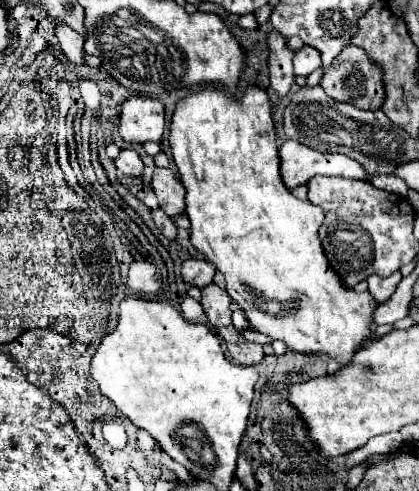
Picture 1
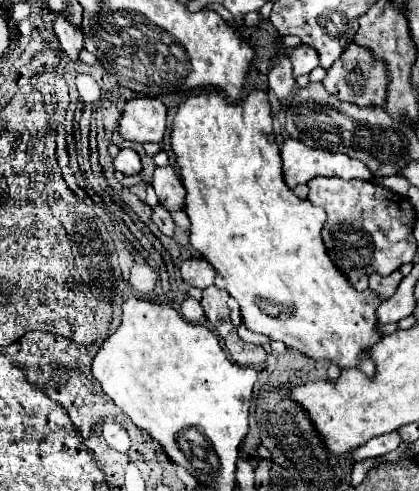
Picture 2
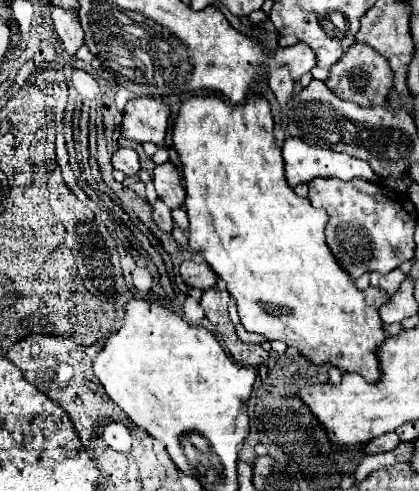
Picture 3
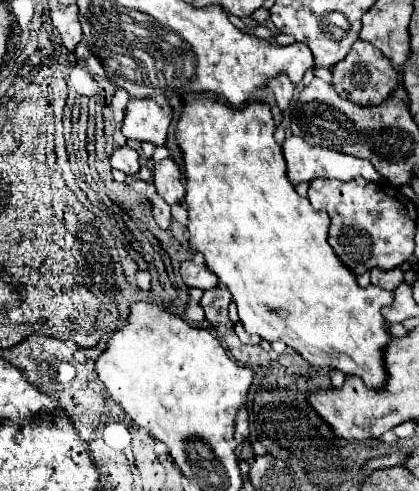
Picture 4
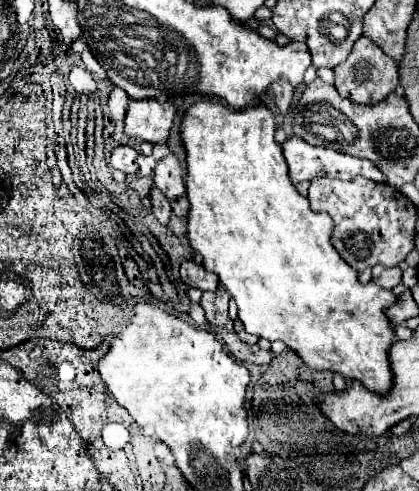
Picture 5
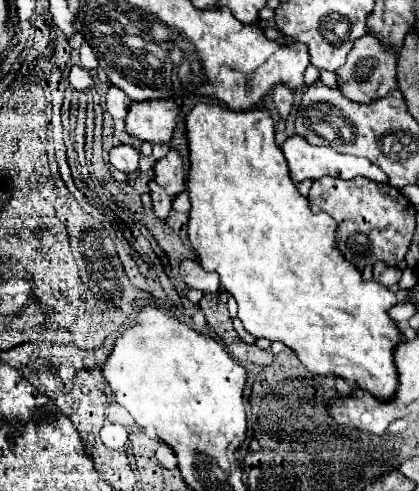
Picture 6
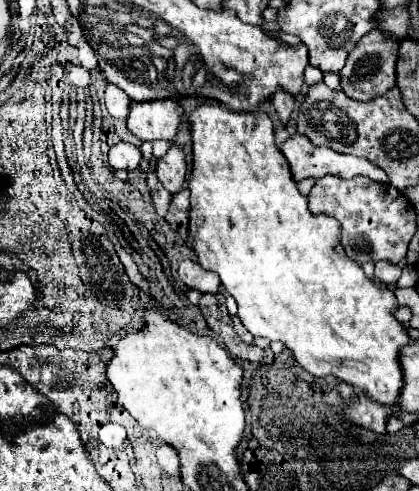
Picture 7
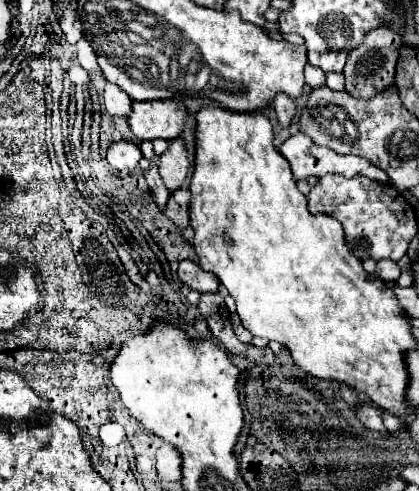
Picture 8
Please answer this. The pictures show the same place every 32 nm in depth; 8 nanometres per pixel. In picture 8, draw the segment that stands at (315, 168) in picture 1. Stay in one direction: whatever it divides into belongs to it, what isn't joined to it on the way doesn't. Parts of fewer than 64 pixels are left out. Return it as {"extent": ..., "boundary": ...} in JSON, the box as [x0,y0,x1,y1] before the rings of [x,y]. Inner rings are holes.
{"extent":[278,132,388,182],"boundary":[[[302,132],[290,136],[278,150],[280,150],[282,156],[290,162],[290,168],[292,168],[292,174],[294,174],[296,180],[304,180],[304,178],[308,178],[308,176],[322,178],[324,174],[342,174],[344,178],[352,178],[352,176],[360,174],[360,176],[366,176],[366,178],[376,180],[376,182],[388,182],[386,172],[380,170],[380,168],[376,168],[376,166],[370,164],[368,160],[358,158],[358,156],[342,156],[342,154],[332,152],[330,148],[316,146],[316,144],[312,144],[312,140],[308,140],[308,136],[304,136]]]}

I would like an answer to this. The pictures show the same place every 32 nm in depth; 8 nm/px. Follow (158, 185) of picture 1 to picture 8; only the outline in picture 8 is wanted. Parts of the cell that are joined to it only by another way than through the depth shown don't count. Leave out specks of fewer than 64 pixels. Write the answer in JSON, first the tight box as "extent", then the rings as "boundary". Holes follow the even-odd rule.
{"extent":[158,138,190,192],"boundary":[[[176,138],[170,142],[168,150],[158,158],[158,172],[160,172],[160,178],[164,180],[164,186],[170,192],[182,188],[188,168],[190,168],[190,162],[186,156],[184,142]]]}

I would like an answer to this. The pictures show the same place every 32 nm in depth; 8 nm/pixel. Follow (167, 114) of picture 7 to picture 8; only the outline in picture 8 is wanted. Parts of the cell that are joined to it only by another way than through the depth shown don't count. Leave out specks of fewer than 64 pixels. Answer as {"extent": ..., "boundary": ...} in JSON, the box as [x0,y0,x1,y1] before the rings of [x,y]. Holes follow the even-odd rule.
{"extent":[128,100,186,140],"boundary":[[[176,100],[132,102],[128,126],[138,140],[174,140],[184,128],[186,108]]]}

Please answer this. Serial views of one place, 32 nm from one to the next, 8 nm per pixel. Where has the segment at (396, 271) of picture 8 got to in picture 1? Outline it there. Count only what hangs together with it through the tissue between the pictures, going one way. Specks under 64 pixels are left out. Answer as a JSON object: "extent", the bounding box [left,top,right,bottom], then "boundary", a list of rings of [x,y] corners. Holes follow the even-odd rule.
{"extent":[368,272,402,304],"boundary":[[[394,272],[392,276],[388,278],[380,278],[380,276],[370,276],[368,278],[368,292],[372,294],[372,298],[382,304],[386,302],[394,292],[396,292],[396,286],[400,284],[402,280],[402,274],[400,272]]]}

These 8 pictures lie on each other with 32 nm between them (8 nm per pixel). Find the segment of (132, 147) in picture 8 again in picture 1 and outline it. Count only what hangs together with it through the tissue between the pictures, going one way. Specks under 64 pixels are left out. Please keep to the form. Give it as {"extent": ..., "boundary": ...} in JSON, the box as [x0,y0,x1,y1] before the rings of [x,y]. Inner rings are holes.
{"extent":[116,148,144,176],"boundary":[[[126,148],[126,150],[120,150],[120,154],[116,158],[116,168],[128,176],[140,176],[144,170],[144,164],[142,164],[136,150]]]}

